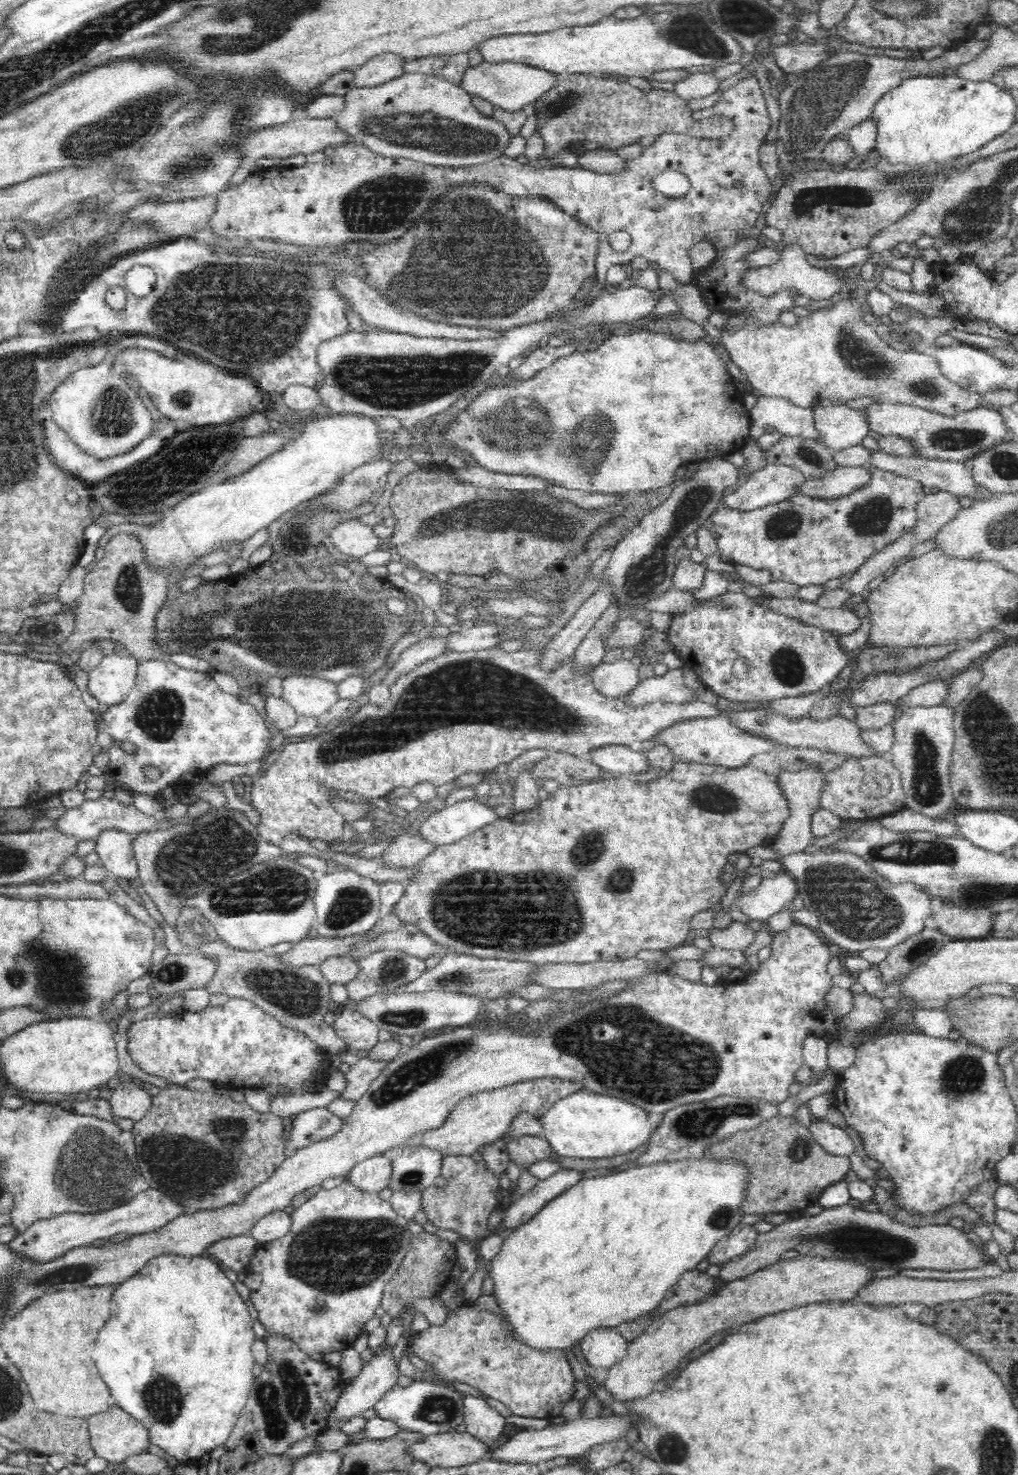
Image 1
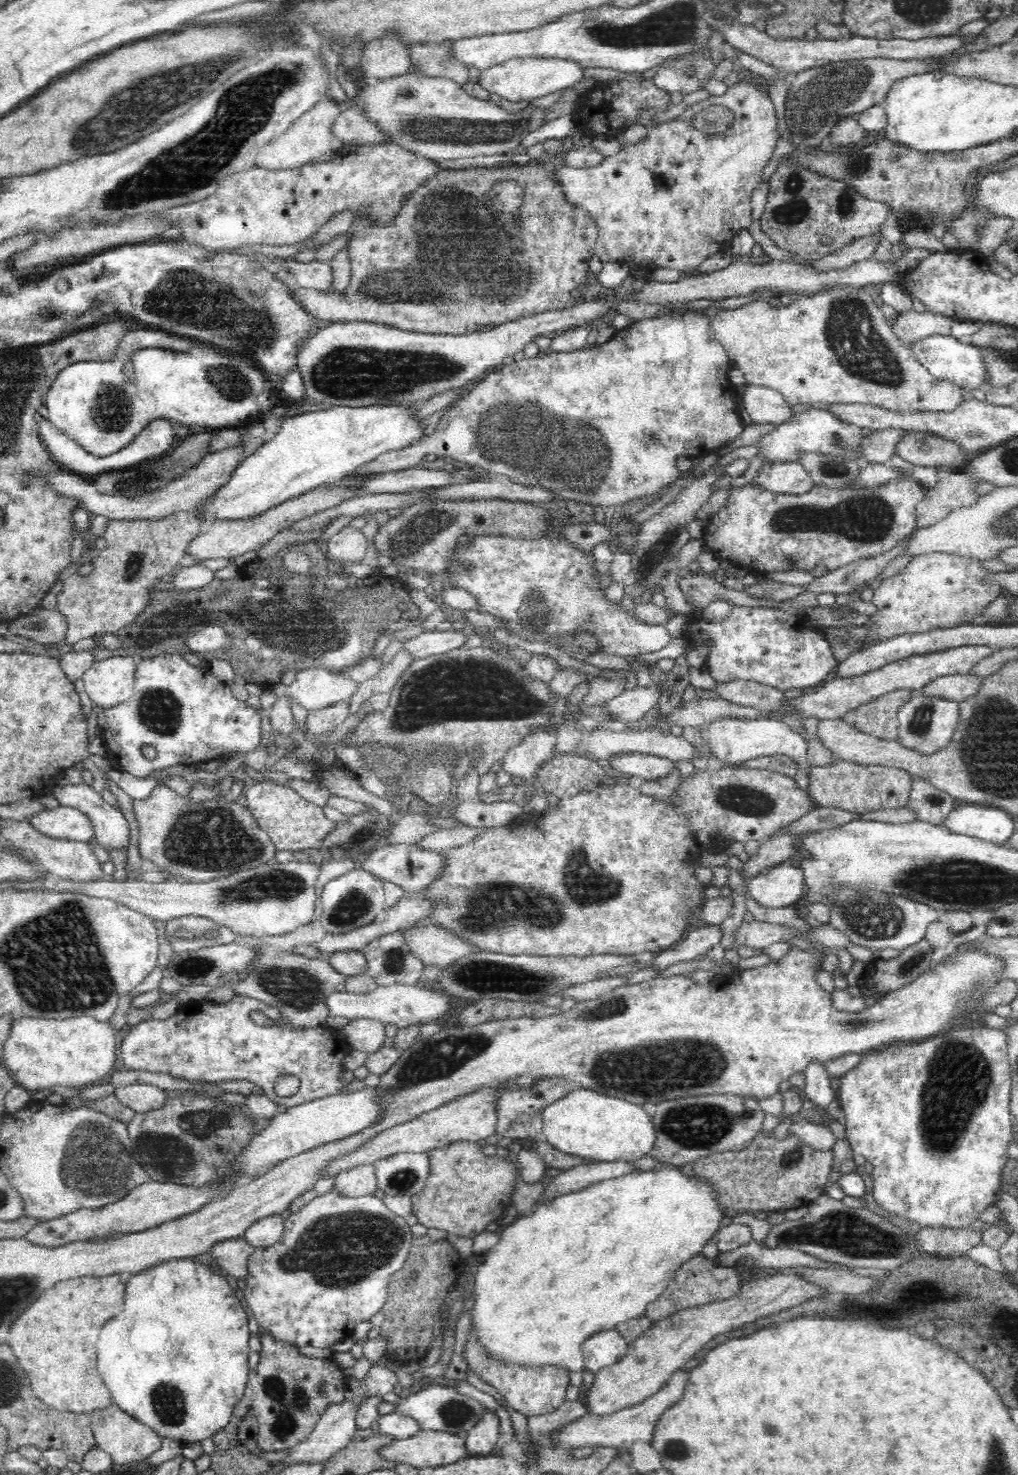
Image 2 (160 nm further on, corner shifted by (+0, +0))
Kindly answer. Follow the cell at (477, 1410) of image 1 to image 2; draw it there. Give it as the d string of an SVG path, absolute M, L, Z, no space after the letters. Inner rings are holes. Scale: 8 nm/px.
M495 1412L482 1413L476 1426L467 1432L467 1451L476 1455L486 1455L496 1447L500 1434L500 1421Z

